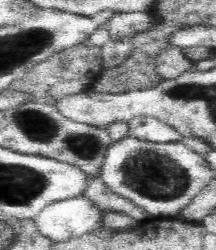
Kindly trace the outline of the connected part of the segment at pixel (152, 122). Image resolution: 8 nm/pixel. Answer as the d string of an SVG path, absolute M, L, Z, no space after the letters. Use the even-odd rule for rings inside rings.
M134 116L127 121L128 135L152 142L180 142L181 134L167 122L154 116Z

